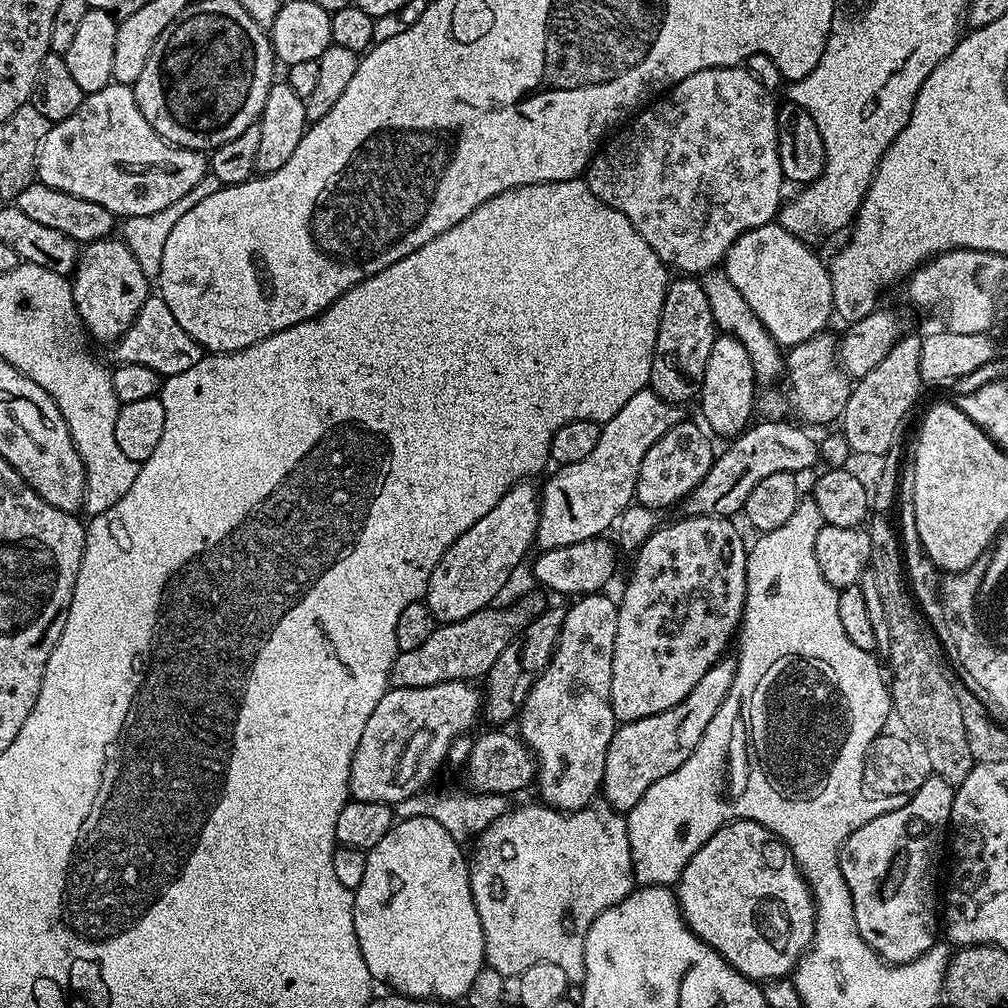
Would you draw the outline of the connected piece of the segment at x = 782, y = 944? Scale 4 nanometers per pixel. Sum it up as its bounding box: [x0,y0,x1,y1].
[674,820,816,982]

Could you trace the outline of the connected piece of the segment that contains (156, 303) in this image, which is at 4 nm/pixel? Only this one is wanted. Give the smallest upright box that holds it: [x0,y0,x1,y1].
[115,294,206,378]

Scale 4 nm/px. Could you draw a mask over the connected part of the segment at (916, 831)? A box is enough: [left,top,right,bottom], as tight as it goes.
[840,775,954,964]

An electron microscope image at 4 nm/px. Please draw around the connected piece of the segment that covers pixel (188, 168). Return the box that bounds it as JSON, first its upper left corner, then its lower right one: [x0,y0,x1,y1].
[35,82,210,218]

